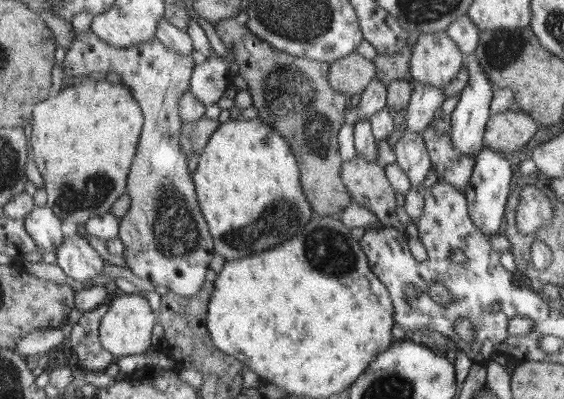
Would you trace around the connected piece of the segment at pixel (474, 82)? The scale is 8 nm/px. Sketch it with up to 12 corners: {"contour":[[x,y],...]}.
{"contour":[[479,58],[451,113],[462,155],[477,158],[492,114],[494,85]]}

